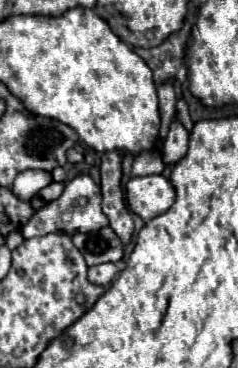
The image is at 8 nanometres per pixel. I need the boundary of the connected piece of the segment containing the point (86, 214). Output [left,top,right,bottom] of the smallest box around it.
[21,176,109,238]

